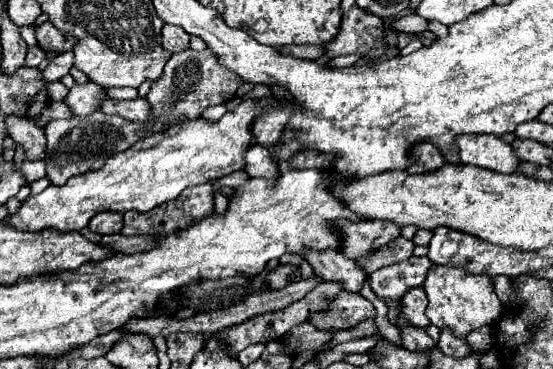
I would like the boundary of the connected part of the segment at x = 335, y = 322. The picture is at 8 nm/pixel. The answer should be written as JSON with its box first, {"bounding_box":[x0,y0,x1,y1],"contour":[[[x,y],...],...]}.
{"bounding_box":[311,290,375,330],"contour":[[[343,290],[341,296],[337,296],[337,300],[333,302],[335,304],[331,308],[311,314],[311,320],[315,322],[317,328],[329,330],[329,328],[345,328],[345,324],[357,326],[361,320],[375,316],[373,304],[365,300],[361,294]]]}

